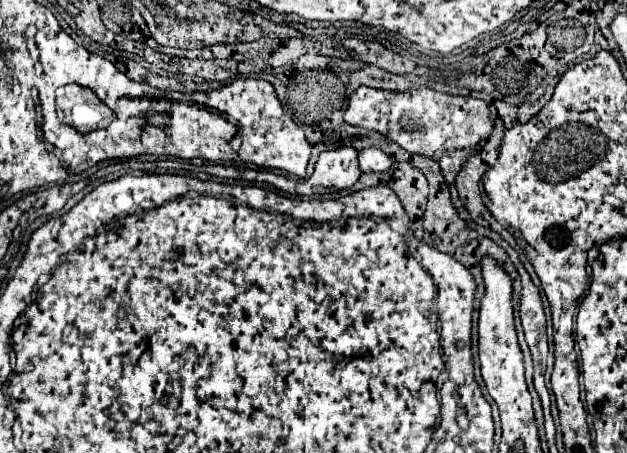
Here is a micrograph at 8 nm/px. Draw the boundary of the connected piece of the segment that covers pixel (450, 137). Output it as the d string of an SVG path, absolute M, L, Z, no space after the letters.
M359 86L349 98L349 106L343 118L347 124L381 132L383 136L397 142L409 154L423 154L437 160L449 184L455 208L465 220L469 220L467 210L465 208L461 210L459 206L461 198L455 188L455 178L461 166L475 154L477 144L483 138L489 138L489 134L495 128L491 118L491 108L487 102L471 96L441 94L431 88L411 88L405 92L393 92L393 90Z

